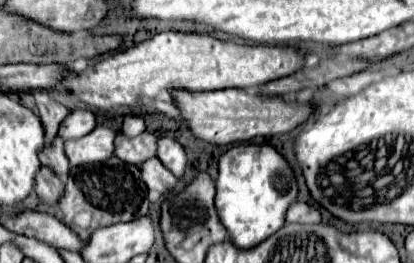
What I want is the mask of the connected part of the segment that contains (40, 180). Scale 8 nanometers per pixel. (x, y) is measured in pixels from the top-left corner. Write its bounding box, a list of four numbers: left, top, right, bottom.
[35,165,63,201]

